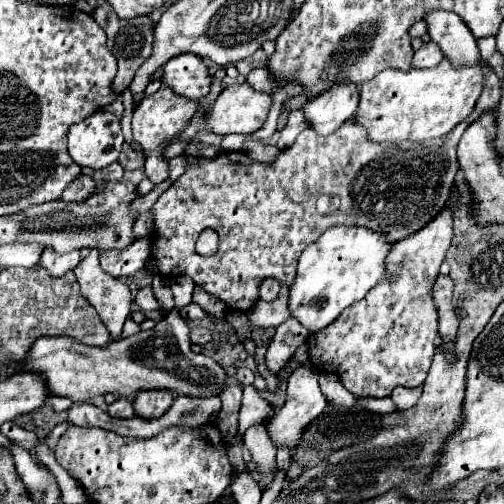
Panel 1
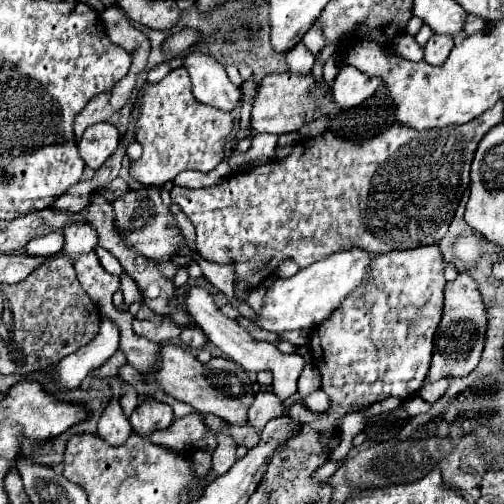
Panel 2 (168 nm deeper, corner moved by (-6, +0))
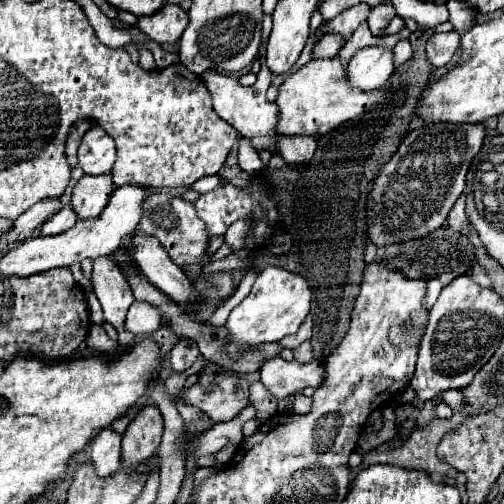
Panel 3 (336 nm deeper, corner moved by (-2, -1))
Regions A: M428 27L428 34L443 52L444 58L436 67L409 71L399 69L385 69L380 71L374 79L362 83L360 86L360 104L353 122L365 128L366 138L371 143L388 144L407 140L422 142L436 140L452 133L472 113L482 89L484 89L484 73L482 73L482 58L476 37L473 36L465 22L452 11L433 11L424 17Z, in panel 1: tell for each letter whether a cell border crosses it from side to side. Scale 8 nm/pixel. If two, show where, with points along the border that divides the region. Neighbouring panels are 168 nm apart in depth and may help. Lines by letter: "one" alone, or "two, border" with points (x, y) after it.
A: two, border (444, 58), (447, 58), (457, 67), (481, 64)

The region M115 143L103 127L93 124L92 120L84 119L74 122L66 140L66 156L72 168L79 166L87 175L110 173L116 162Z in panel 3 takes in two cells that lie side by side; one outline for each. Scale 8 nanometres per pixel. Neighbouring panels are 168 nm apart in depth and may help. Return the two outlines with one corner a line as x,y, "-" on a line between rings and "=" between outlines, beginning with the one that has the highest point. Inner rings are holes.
84,119
74,122
73,126
69,130
69,134
66,140
66,156
68,158
69,164
72,168
78,166
78,148
83,139
85,132
92,128
93,121
=
93,124
78,148
78,166
87,175
110,173
116,162
115,143
103,127

